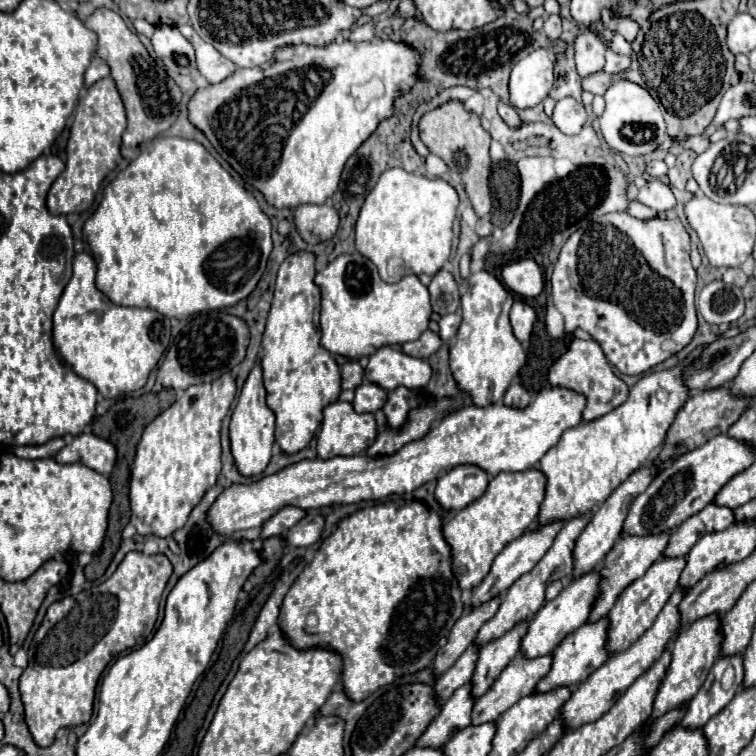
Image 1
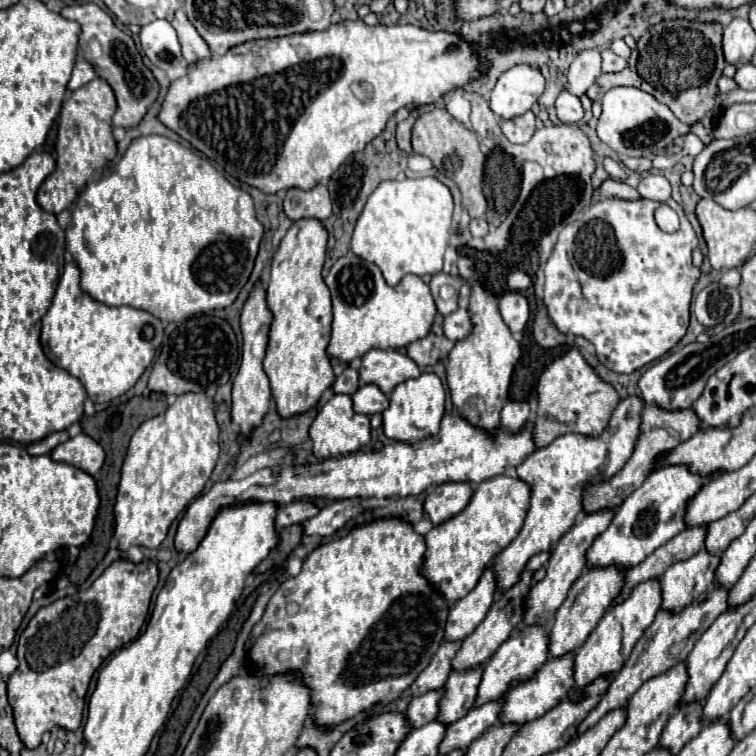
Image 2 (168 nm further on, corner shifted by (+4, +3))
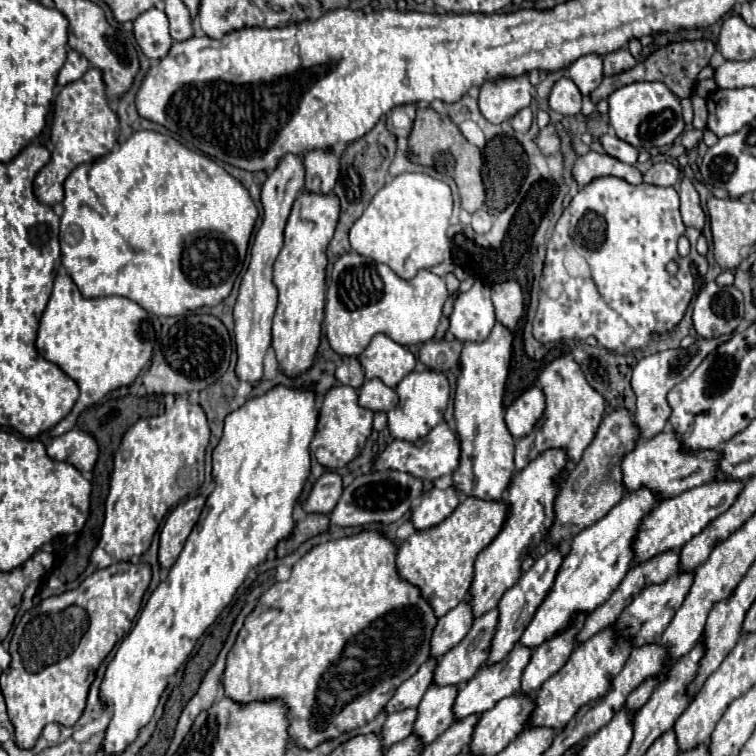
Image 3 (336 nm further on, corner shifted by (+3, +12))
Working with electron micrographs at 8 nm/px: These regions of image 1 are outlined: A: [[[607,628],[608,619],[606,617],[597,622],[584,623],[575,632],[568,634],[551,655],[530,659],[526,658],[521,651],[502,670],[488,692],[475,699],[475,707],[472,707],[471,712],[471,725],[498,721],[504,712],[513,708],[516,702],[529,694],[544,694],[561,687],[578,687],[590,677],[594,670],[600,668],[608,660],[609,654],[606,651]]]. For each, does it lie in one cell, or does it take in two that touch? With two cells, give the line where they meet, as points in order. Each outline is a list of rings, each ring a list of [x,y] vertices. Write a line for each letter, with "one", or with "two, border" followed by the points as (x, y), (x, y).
A: two, border (551, 655), (549, 669), (535, 684), (533, 692)

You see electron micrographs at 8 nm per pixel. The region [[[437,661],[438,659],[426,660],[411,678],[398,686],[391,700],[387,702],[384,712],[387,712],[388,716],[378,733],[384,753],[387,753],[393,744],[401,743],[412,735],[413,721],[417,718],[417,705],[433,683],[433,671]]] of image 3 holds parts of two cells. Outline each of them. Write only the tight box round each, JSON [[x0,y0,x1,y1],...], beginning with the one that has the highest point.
[[384,659,438,714],[378,708,417,753]]

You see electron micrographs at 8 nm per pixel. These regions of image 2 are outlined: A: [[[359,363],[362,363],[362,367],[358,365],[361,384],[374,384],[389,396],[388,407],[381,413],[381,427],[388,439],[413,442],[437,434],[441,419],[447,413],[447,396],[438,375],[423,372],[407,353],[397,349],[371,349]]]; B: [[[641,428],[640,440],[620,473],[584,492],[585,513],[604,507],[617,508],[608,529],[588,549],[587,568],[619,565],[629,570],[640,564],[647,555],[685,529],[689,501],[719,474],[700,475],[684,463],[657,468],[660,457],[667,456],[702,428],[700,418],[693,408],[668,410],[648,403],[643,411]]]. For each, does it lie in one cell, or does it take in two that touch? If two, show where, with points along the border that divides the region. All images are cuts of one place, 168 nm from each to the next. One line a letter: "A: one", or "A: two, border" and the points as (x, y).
A: two, border (423, 372), (417, 377), (408, 378), (400, 382), (391, 391), (389, 396)
B: two, border (656, 467), (643, 483), (617, 508)

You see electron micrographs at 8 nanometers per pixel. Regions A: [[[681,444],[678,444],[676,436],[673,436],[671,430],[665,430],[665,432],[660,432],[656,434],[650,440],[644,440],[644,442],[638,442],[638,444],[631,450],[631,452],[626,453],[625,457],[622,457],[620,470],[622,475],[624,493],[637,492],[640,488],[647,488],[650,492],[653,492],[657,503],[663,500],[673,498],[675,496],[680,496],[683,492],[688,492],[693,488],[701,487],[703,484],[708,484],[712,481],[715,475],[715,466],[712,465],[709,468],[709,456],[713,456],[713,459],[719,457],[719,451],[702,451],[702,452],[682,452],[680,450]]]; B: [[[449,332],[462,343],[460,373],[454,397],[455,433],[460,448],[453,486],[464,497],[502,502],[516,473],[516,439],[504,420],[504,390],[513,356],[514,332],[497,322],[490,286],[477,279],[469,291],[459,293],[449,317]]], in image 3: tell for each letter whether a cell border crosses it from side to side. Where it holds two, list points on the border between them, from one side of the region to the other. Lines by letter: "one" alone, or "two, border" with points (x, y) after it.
A: one
B: two, border (496, 321), (483, 341), (465, 341), (462, 343)

